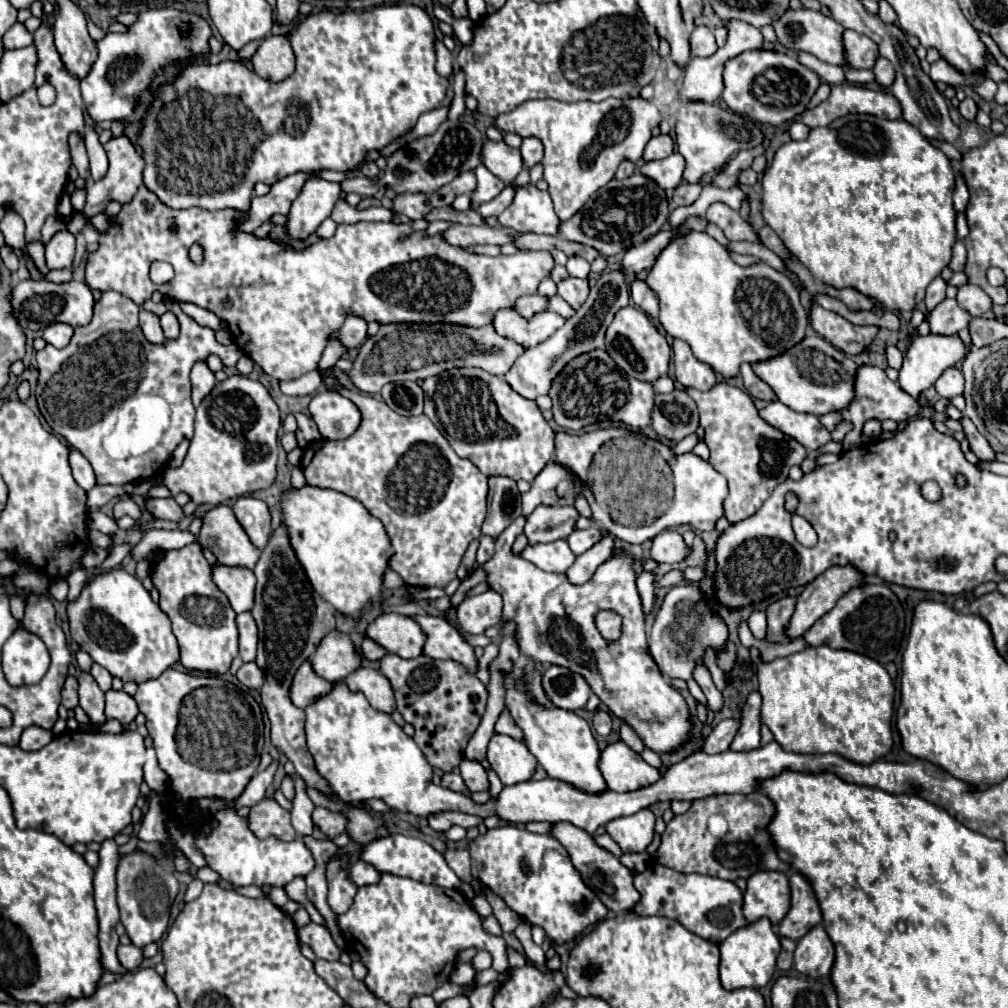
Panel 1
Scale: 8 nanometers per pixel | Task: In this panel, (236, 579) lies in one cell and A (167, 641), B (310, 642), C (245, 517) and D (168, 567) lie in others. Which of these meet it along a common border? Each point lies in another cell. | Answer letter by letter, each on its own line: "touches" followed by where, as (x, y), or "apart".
A: apart
B: touches (254, 589)
C: apart
D: touches (221, 591)

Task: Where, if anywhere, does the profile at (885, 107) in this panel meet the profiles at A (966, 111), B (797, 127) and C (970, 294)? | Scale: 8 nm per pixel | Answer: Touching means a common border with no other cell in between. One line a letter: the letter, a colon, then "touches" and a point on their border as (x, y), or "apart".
A: apart
B: touches (803, 123)
C: apart

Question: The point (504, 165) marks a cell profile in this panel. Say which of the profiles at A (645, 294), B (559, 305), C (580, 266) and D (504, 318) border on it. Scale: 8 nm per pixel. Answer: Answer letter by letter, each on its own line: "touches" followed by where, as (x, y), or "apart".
A: apart
B: apart
C: apart
D: apart

